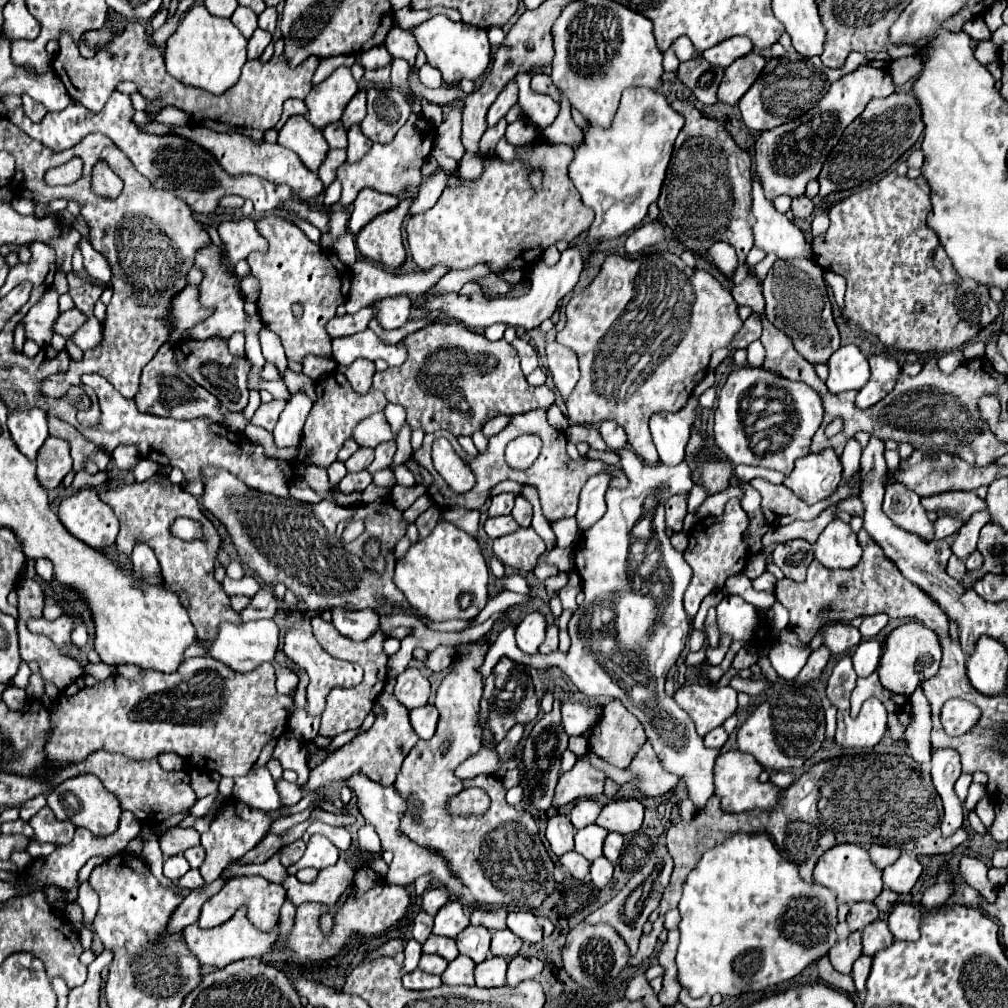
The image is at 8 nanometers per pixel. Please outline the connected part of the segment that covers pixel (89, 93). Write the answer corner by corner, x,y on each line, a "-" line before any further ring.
130,22
122,34
116,34
112,38
112,42
104,50
100,50
100,54
96,54
94,58
88,58
88,60
80,56
74,38
70,34
62,34
60,50
52,61
52,68
62,80
68,94
72,96
72,100
80,102
82,106
86,106
92,112
100,112
104,108
106,100
110,98
110,94
116,92
116,86
120,82
130,80
138,86
140,94
146,100
156,100
158,96
162,98
160,104
150,104
146,108
148,112
156,112
162,106
178,106
178,108
186,110
194,118
194,122
198,122
202,126
210,126
212,130
218,130
218,132
226,132
226,130
234,130
234,128
248,128
250,134
246,134
246,136
250,136
254,140
262,140
264,132
270,130
280,120
284,100
288,100
288,98
304,100
306,98
306,94
312,88
312,84
310,84
312,74
316,72
318,64
320,64
318,56
306,58
294,70
288,68
284,56
280,56
280,58
272,56
266,64
262,64
260,60
250,60
244,64
238,82
224,94
214,96
206,90
198,90
196,86
182,86
182,82
178,84
176,78
170,78
170,74
166,72
164,56
162,56
160,48
148,40
142,24

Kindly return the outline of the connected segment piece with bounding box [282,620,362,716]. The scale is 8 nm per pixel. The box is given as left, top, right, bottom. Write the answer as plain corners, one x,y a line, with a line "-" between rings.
302,620
288,622
286,624
286,636
284,636
282,650
286,652
288,658
292,658
294,662
298,662
302,668
306,668
306,672
310,676
310,684
308,684
308,704
306,704
306,712
310,716
322,716
322,710
326,706
326,694
332,688
354,688
356,684
362,682
362,668
358,664
332,658
330,654
326,654
320,648
320,644
316,642
316,638
312,636
310,622
302,622

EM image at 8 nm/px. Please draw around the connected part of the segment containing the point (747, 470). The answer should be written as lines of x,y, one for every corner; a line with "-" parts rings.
740,464
734,468
734,474
744,480
744,482
750,482
752,478
762,478
762,480
768,480
768,482
774,482
774,484
782,484
784,482
784,474
778,474
778,472
772,472
772,470
766,470
766,468
752,468
752,466

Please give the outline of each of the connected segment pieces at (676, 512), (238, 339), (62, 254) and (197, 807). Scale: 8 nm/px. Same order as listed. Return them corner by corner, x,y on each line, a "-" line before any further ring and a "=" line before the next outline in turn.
672,496
666,502
666,526
674,532
682,530
684,518
686,518
686,498
684,496
=
232,334
228,340
228,350
236,354
236,358
246,358
244,354
244,336
242,334
=
72,228
68,236
61,239
50,239
45,242
56,250
58,271
64,273
72,271
72,257
80,239
80,233
75,228
=
206,796
206,798
200,798
200,800
198,800
198,802
190,808
190,812
192,812
194,816
204,816
204,814
210,810
210,806
212,806
214,798
216,798
216,796

